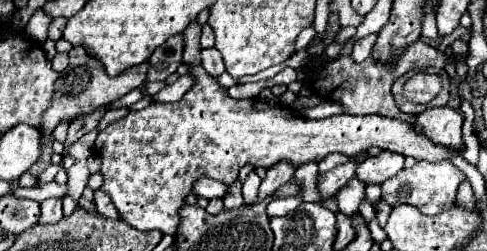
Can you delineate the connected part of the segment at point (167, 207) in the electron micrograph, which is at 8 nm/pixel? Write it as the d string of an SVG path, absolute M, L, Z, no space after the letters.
M191 23L187 31L183 31L185 37L185 47L183 47L183 59L189 59L189 75L195 79L195 85L183 95L181 101L161 105L153 103L141 111L129 111L123 119L111 123L107 129L99 131L95 139L95 153L101 157L101 173L105 177L103 191L111 195L113 205L117 207L119 215L123 221L127 221L131 227L139 231L151 231L159 229L165 235L175 235L177 225L179 225L179 209L185 205L185 195L191 193L193 181L199 177L209 177L217 179L225 185L231 185L237 181L239 169L245 163L251 163L253 167L265 167L269 169L271 165L279 161L289 161L293 167L301 167L309 161L319 163L325 155L337 151L347 157L355 157L365 153L369 147L379 147L385 151L395 151L405 157L413 157L417 161L429 161L437 163L443 159L451 159L451 155L457 151L453 147L437 145L431 139L427 139L423 133L417 133L413 125L399 121L399 119L387 119L381 115L331 115L325 119L307 119L299 115L291 107L283 107L281 103L265 103L261 99L231 99L227 95L227 89L219 85L215 77L211 77L203 67L201 67L201 25Z

